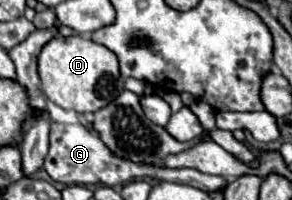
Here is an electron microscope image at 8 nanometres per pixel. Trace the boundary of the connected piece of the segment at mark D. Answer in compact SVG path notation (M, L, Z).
M55 37L39 53L39 77L45 95L63 109L73 109L77 113L97 111L109 105L125 87L119 73L119 63L113 51L99 45L87 37Z

